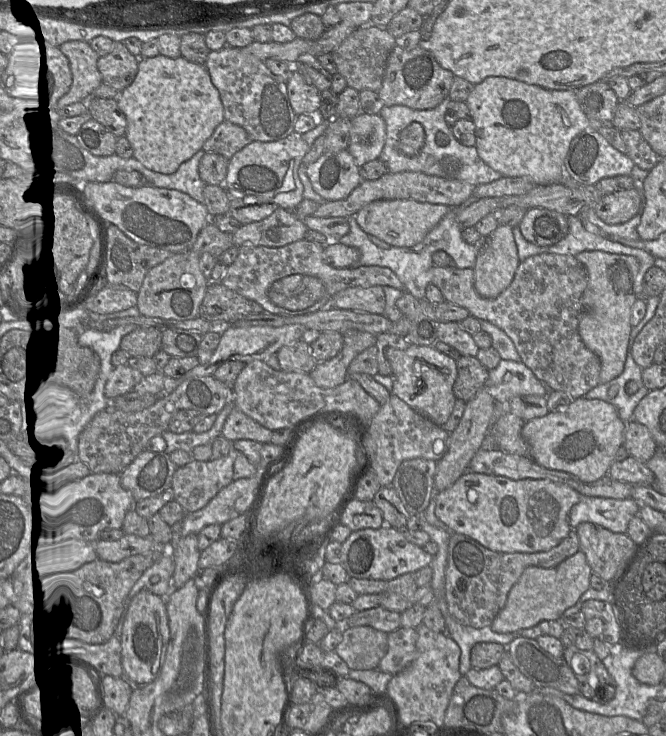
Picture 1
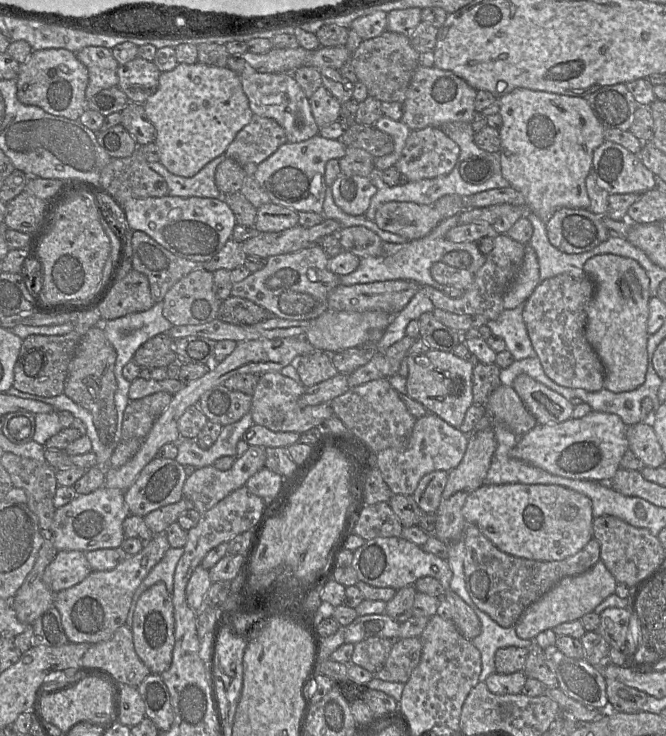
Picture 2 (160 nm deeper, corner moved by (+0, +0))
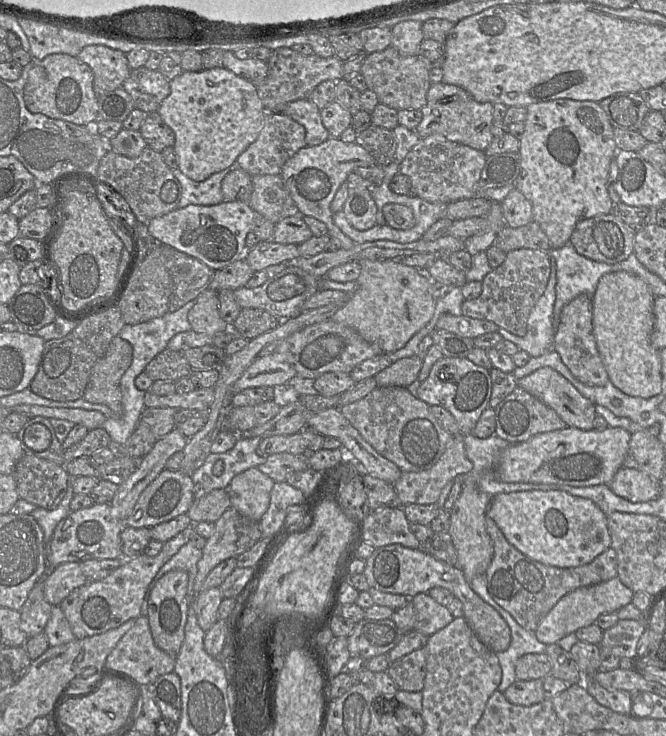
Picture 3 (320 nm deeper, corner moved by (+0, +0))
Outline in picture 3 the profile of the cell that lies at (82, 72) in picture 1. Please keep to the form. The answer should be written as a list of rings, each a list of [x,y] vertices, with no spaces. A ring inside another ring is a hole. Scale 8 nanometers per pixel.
[[[102,45],[86,46],[77,58],[92,70],[97,97],[122,87],[131,72],[123,52]]]

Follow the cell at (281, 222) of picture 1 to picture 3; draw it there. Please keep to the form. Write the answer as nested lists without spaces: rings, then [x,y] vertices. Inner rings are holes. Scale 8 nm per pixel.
[[[260,241],[246,256],[253,271],[300,257],[298,245]]]

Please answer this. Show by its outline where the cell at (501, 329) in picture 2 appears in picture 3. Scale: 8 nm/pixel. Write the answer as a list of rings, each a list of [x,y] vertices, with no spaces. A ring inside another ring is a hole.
[[[551,259],[551,274],[546,289],[532,308],[527,320],[527,332],[523,337],[516,336],[503,328],[498,333],[504,340],[515,344],[531,358],[539,357],[552,350],[554,339],[554,304],[556,300],[556,266]]]

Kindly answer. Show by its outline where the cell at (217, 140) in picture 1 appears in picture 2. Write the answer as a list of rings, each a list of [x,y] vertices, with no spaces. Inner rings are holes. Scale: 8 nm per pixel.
[[[253,115],[251,121],[237,133],[229,144],[224,155],[234,160],[246,176],[253,177],[257,166],[285,143],[287,143],[285,130],[275,120]]]

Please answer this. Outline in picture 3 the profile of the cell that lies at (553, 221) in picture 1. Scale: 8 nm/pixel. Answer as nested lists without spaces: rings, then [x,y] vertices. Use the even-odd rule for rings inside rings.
[[[601,214],[579,221],[569,240],[582,256],[597,262],[616,264],[634,253],[635,230],[613,214]]]

